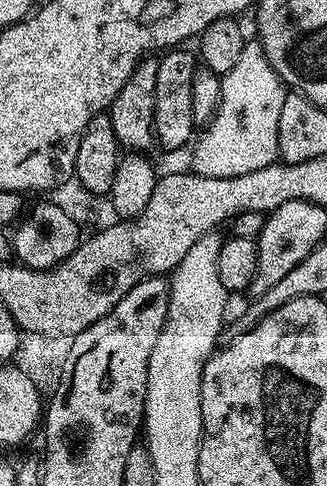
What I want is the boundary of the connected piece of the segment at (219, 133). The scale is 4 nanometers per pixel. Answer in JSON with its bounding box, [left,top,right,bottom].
[192,41,288,178]

